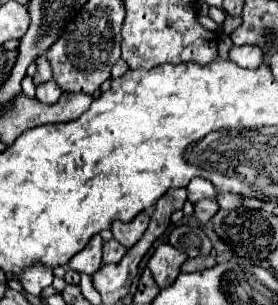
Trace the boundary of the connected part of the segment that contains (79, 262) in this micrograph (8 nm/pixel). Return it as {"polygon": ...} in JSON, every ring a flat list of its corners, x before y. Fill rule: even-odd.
{"polygon":[[94,236,88,242,88,246,82,252,74,254,68,262,70,270,78,274,88,274,88,276,92,276,100,266,102,266,102,238,100,236]]}

